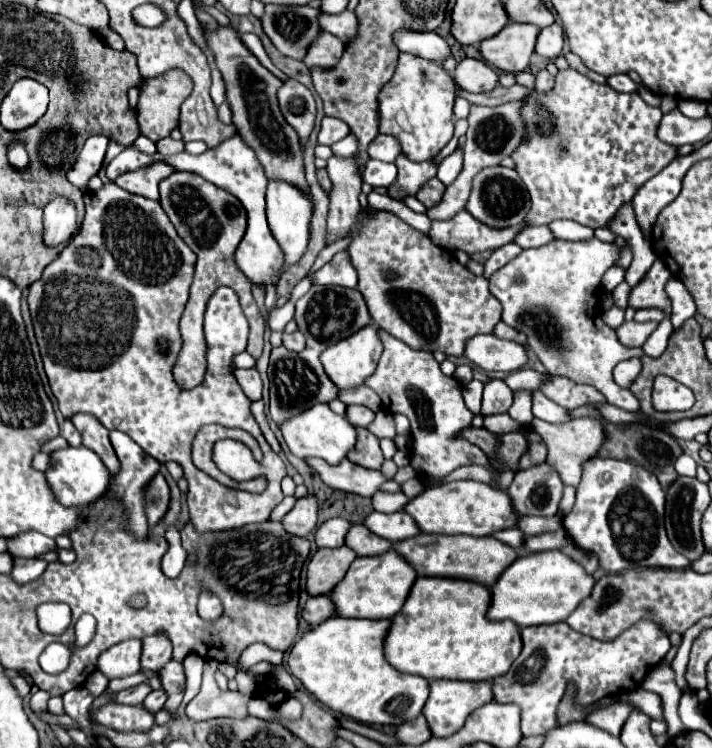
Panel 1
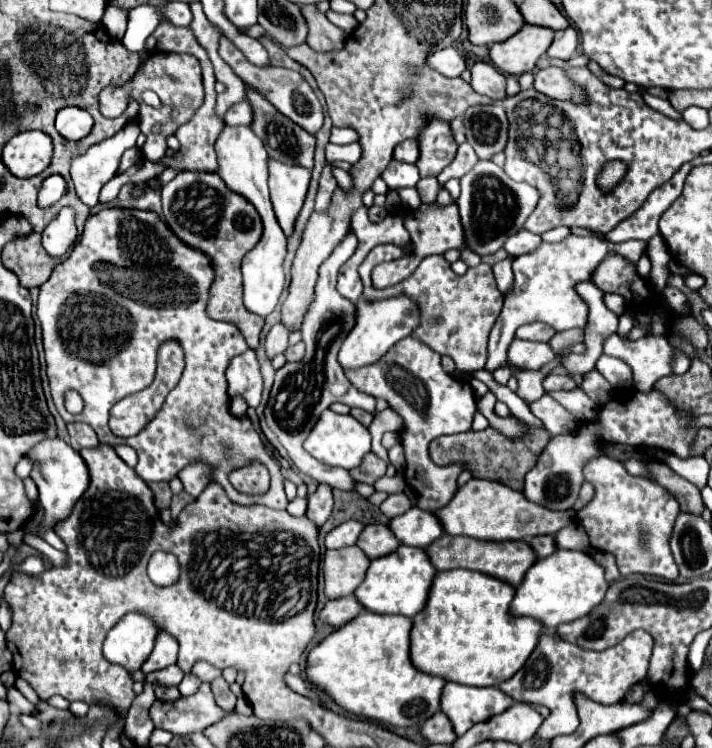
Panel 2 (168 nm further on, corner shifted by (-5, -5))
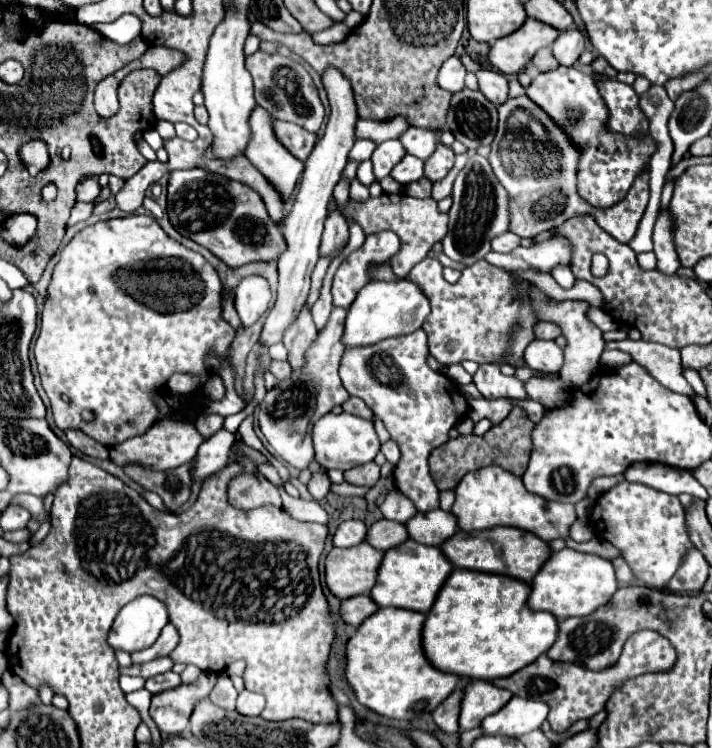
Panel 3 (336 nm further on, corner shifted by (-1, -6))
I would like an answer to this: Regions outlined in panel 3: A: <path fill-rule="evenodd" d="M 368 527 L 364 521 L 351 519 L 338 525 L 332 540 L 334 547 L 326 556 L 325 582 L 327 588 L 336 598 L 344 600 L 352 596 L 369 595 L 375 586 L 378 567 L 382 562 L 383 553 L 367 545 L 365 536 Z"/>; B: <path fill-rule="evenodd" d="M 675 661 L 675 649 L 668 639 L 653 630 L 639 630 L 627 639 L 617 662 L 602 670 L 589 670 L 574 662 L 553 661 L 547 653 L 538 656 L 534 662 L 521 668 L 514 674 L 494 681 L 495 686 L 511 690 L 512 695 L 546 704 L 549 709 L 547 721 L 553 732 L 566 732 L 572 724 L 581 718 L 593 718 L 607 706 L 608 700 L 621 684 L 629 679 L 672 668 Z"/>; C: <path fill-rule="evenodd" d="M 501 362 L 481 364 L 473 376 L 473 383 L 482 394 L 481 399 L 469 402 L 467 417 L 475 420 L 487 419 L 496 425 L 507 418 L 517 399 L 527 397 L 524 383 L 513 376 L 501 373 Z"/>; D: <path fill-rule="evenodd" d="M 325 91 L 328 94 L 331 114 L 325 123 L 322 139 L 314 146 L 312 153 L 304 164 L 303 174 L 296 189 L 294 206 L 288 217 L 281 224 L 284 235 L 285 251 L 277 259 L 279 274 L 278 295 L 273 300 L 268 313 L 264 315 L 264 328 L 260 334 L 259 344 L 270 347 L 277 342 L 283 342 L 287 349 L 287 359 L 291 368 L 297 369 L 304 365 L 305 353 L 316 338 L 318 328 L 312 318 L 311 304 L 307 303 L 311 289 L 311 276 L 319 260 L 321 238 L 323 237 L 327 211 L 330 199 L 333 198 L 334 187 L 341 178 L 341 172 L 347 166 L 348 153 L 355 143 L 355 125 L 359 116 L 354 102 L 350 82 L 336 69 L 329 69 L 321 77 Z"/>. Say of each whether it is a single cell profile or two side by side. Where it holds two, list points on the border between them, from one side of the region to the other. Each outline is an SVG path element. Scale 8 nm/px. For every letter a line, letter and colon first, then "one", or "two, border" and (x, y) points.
A: two, border (364, 541), (349, 547), (334, 547)
B: one
C: two, border (483, 397), (508, 396), (515, 399)
D: two, border (306, 303), (284, 328), (281, 341)

